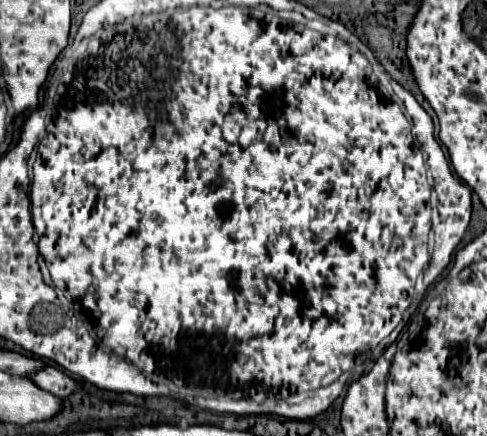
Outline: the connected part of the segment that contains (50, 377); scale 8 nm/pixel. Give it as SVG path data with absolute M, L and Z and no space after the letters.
M44 366L42 370L34 372L34 374L28 374L30 380L36 382L38 388L42 390L50 390L50 394L58 396L58 398L68 398L70 392L76 390L78 382L70 380L60 368L54 368L54 366Z

